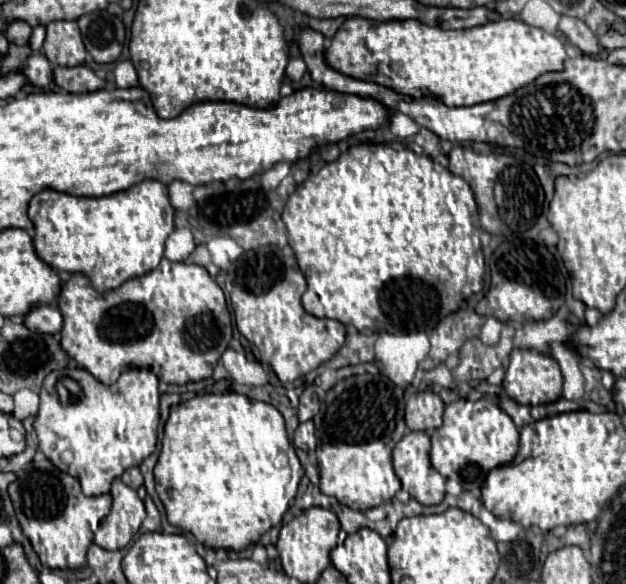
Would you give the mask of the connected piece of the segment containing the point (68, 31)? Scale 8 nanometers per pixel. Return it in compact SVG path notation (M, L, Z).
M51 21L47 25L47 37L43 43L43 53L51 65L73 67L85 61L85 45L75 21Z

